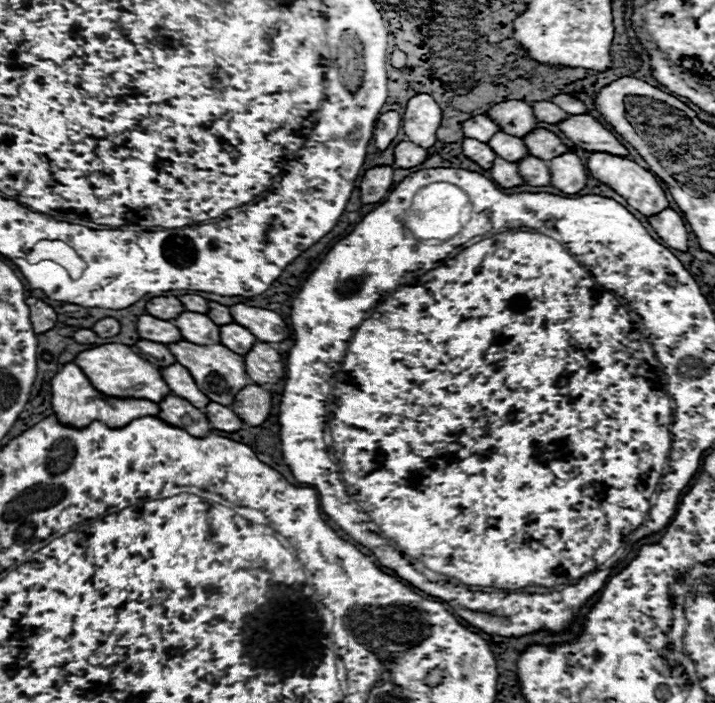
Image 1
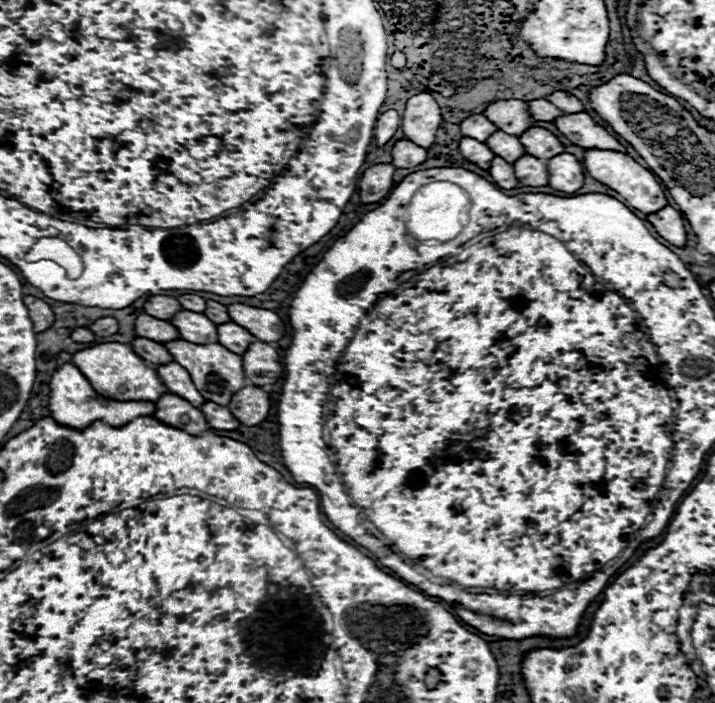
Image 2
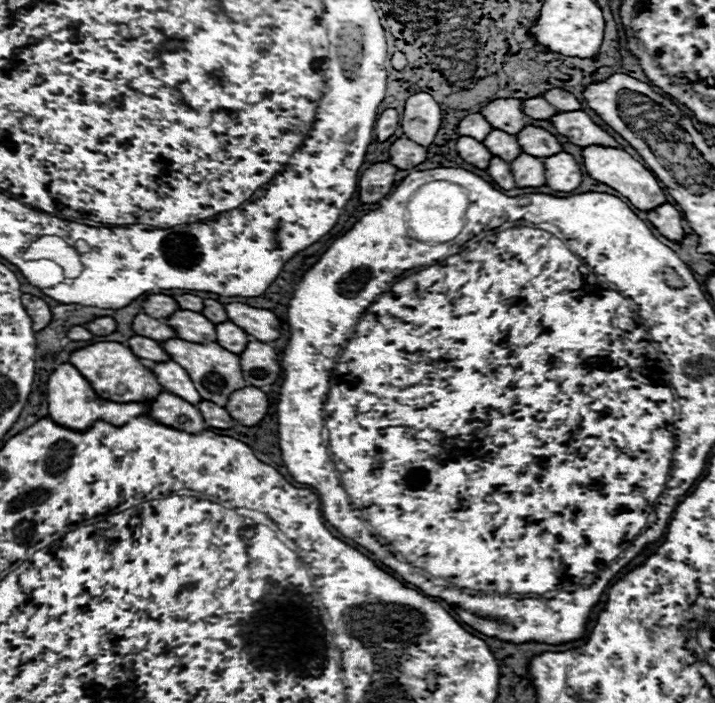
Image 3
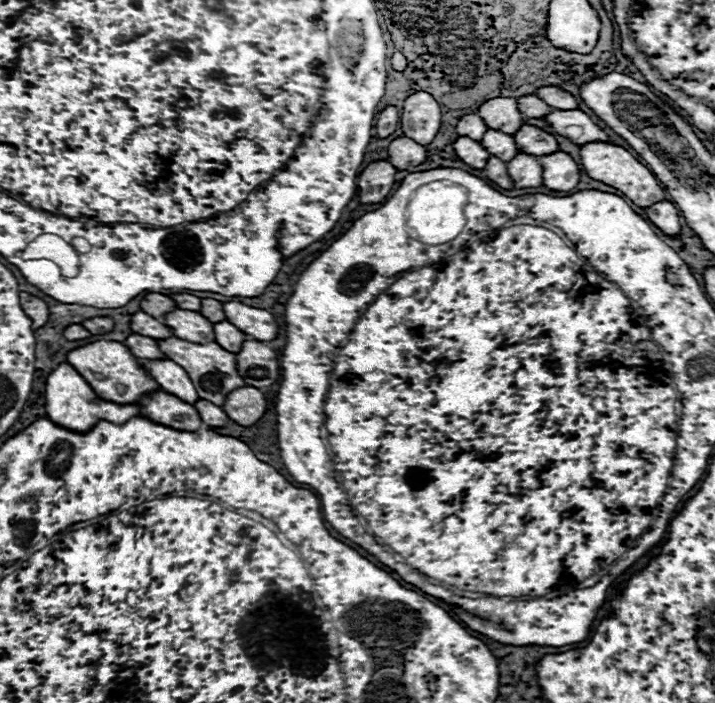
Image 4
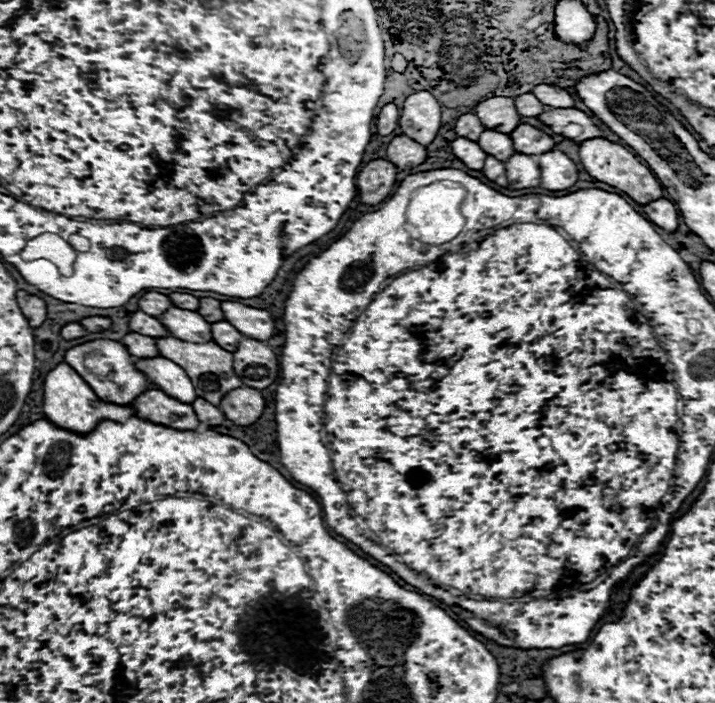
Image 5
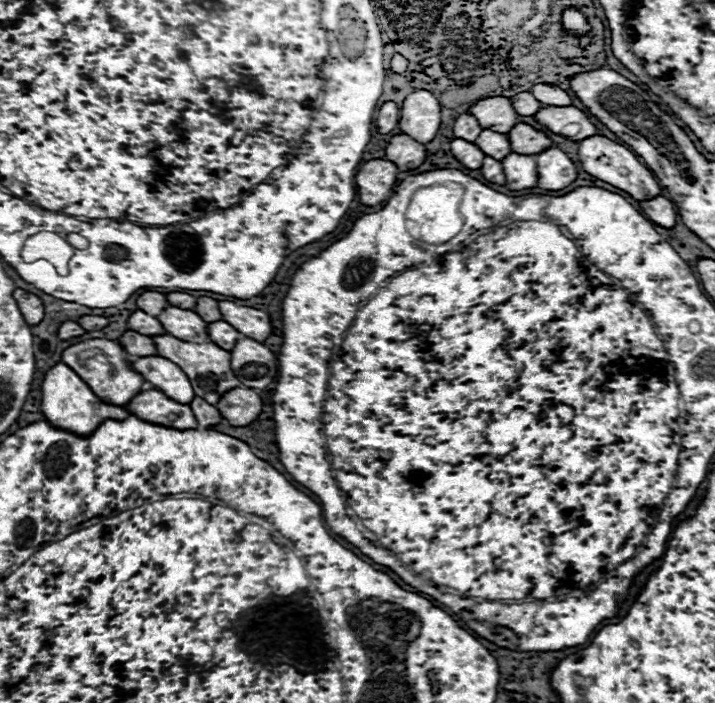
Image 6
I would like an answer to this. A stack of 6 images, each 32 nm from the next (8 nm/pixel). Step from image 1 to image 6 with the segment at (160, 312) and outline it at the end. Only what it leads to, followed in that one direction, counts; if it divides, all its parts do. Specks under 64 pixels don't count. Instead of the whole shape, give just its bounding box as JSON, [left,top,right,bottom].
[136,292,170,316]

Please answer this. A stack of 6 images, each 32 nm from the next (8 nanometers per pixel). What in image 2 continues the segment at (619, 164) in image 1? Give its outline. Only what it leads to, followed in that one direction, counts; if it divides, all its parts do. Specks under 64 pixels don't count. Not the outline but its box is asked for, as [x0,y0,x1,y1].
[584,150,668,214]

